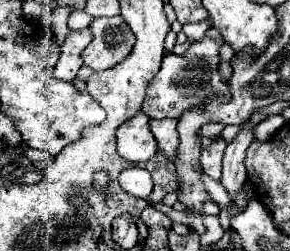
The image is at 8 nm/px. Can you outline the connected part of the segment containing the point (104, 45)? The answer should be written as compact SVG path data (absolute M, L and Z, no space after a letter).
M121 16L115 18L95 18L89 24L89 32L93 40L83 50L83 64L99 70L109 70L119 64L133 48L135 36L127 22Z

